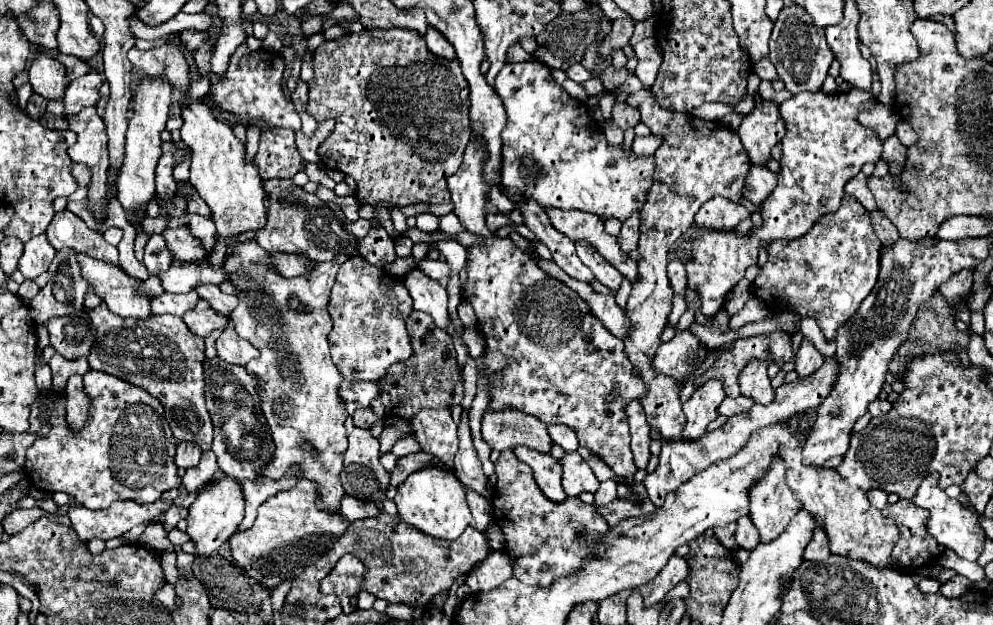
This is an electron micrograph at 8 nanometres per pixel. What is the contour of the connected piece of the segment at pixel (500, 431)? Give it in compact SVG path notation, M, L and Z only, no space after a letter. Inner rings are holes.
M507 409L507 413L485 413L483 439L491 449L497 451L507 451L523 445L549 455L553 447L547 427L539 425L535 417L527 417L527 413L515 413L515 409Z

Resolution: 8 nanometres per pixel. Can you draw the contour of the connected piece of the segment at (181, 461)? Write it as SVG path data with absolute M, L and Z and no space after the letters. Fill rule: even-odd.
M187 441L187 443L177 443L177 451L175 451L175 465L181 469L189 469L195 467L201 459L201 449L199 445Z

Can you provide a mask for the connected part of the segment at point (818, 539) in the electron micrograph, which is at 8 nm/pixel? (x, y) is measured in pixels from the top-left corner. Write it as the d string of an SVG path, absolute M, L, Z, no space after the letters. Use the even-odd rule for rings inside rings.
M817 525L815 527L815 533L813 533L813 539L807 545L807 549L805 549L803 559L807 559L807 561L823 561L829 555L831 553L829 553L829 545L827 545L827 535L823 533L823 527Z

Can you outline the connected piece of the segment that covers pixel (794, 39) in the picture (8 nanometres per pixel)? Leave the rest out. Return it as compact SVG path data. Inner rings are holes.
M797 5L785 7L779 19L775 21L773 35L769 39L769 59L775 65L779 79L785 83L785 89L791 95L803 91L811 91L811 93L821 91L823 81L827 77L827 69L833 61L823 33L825 33L823 29L815 29L811 25L811 17L807 17L807 13L803 13L803 9L799 9Z

